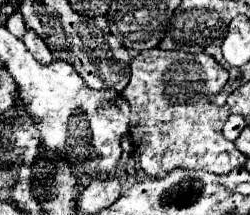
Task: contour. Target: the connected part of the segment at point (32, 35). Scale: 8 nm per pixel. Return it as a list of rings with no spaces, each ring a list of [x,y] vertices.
[[[26,28],[24,36],[22,36],[20,40],[26,44],[28,52],[30,52],[30,54],[40,62],[40,64],[50,64],[50,62],[52,62],[52,54],[50,54],[48,46],[42,42],[42,38],[40,38],[34,30]]]

